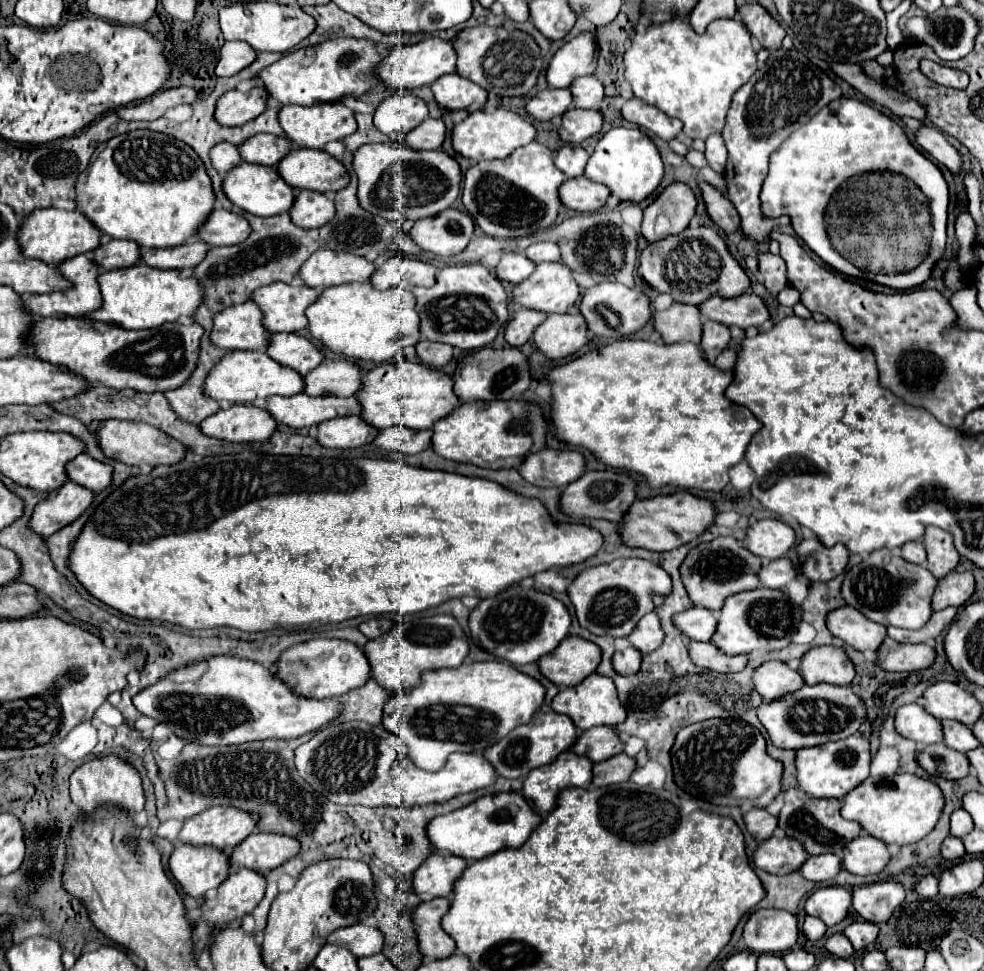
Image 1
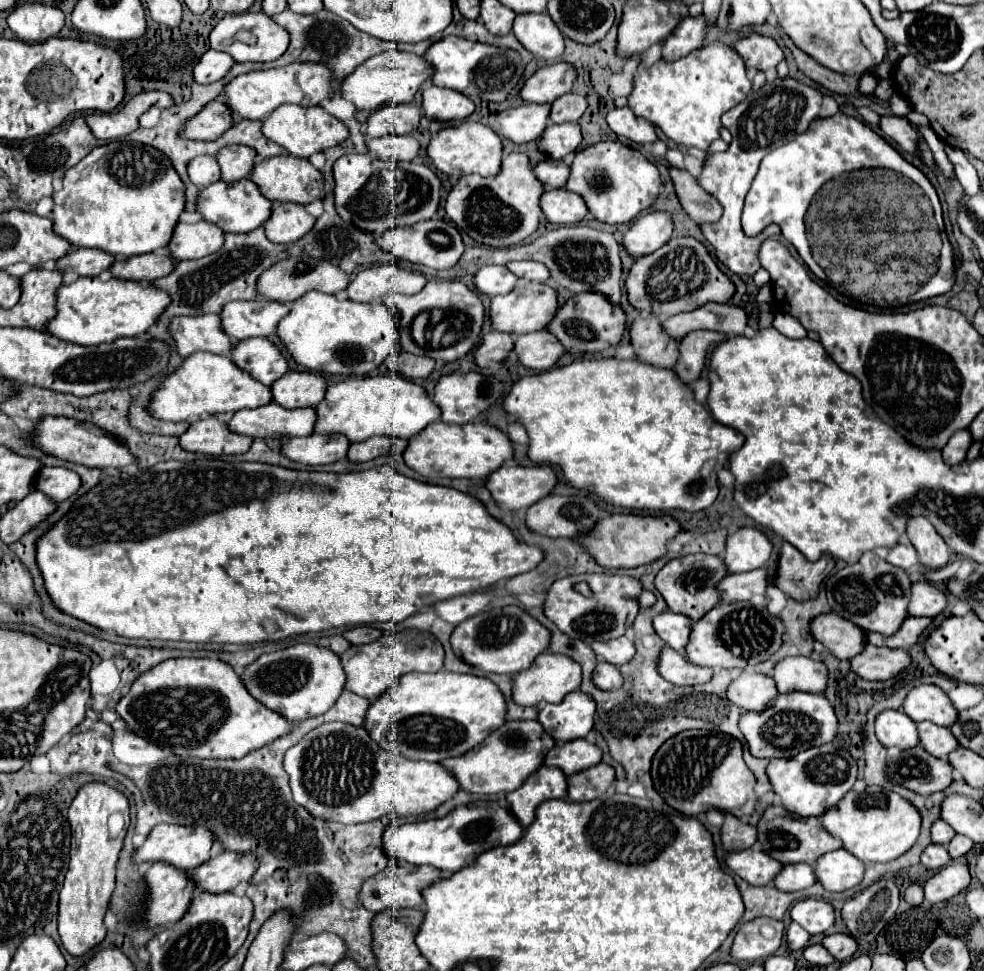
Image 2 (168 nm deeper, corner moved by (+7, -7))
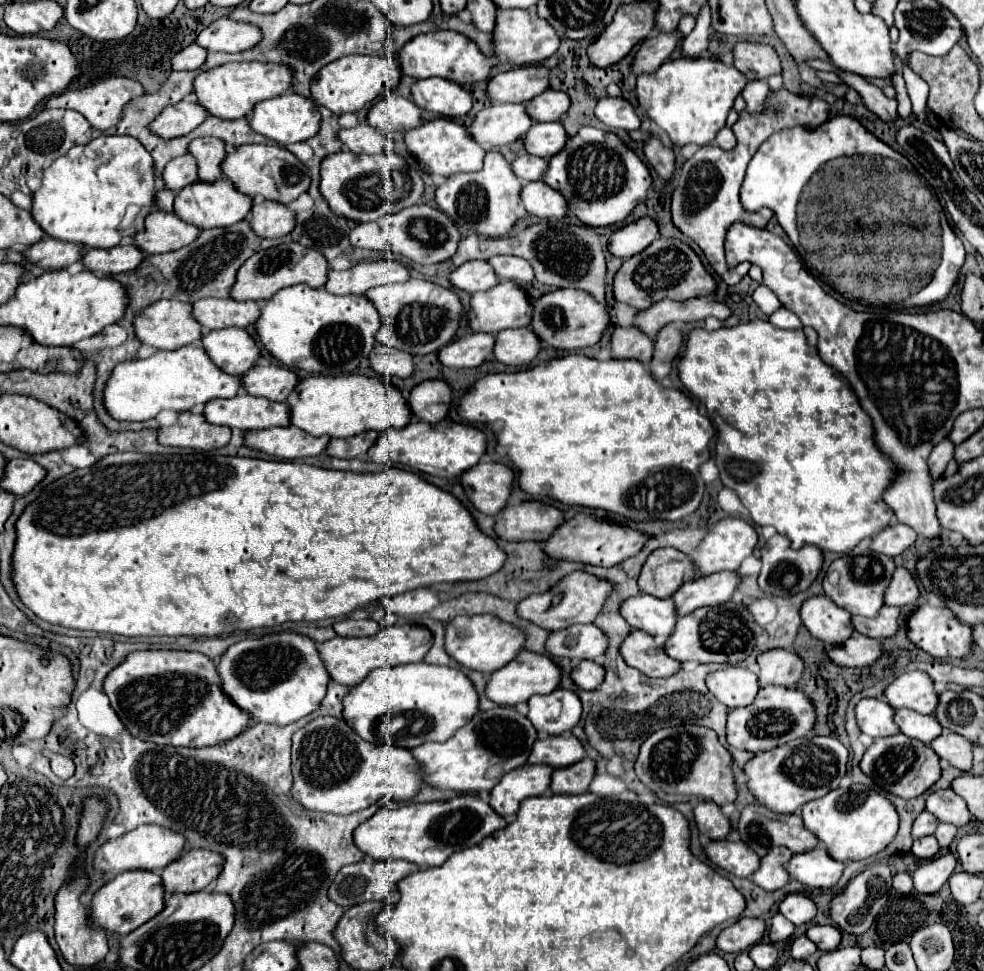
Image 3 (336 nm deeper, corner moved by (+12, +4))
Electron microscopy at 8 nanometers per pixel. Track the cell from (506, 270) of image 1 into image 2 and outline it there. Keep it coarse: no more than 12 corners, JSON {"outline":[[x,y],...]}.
{"outline":[[484,265],[474,287],[486,295],[504,295],[518,277],[504,265]]}

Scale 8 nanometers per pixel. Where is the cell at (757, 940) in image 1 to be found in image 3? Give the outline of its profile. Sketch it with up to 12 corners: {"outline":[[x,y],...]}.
{"outline":[[741,918],[717,936],[721,952],[743,952],[761,940],[765,922]]}

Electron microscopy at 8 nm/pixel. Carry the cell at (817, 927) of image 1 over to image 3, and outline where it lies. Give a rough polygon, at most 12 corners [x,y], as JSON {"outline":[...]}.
{"outline":[[775,914],[769,940],[783,942],[795,926],[783,914]]}

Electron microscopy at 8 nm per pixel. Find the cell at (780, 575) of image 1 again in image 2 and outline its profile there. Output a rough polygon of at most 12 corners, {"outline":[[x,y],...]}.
{"outline":[[766,569],[732,573],[718,585],[722,601],[764,595]]}

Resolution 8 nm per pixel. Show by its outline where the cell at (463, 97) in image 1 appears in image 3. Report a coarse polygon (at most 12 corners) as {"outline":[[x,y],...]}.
{"outline":[[445,78],[411,86],[411,100],[437,116],[461,118],[471,96]]}

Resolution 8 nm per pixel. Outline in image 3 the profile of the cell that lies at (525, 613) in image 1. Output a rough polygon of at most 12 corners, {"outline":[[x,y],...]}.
{"outline":[[457,616],[445,626],[447,654],[491,674],[525,642],[495,616]]}

